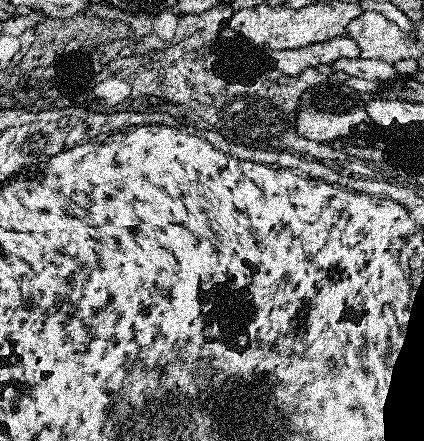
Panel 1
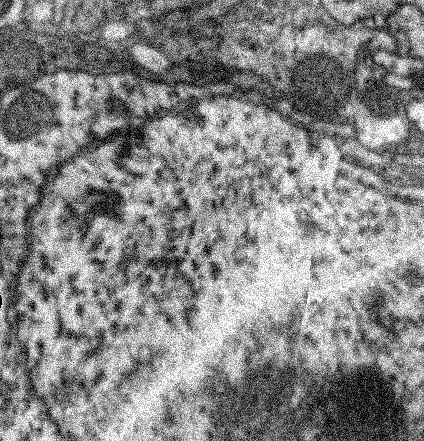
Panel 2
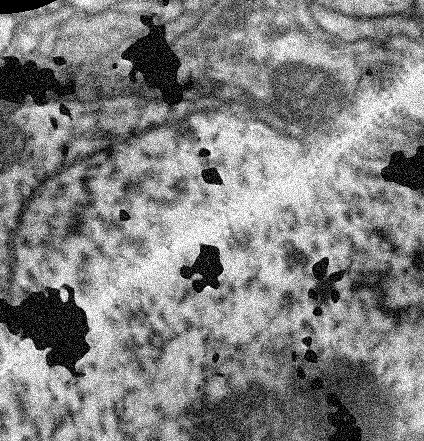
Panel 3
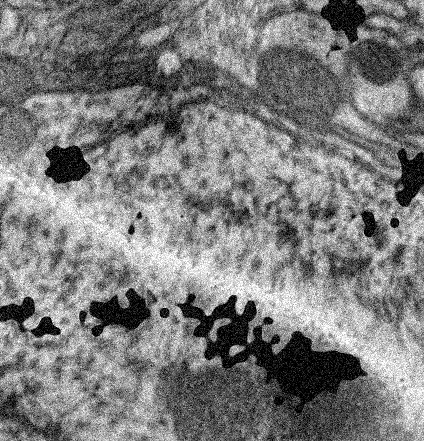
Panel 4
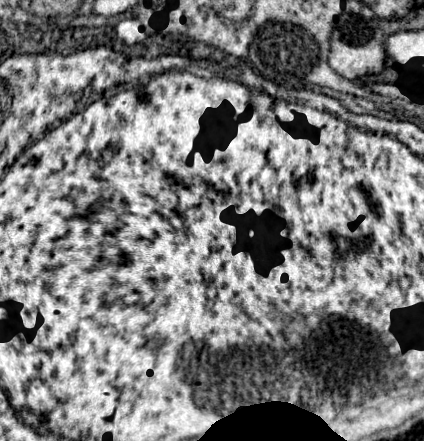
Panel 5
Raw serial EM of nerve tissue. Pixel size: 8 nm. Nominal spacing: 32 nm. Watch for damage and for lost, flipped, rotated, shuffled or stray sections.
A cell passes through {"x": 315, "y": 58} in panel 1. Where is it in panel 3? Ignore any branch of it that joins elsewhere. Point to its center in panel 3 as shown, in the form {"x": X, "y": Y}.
{"x": 342, "y": 27}

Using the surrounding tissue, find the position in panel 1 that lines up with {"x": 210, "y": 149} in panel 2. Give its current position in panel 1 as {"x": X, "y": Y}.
{"x": 127, "y": 175}

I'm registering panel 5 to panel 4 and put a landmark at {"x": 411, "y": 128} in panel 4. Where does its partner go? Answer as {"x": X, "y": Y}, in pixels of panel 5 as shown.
{"x": 376, "y": 80}

